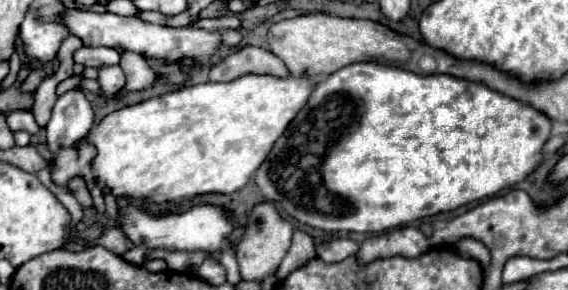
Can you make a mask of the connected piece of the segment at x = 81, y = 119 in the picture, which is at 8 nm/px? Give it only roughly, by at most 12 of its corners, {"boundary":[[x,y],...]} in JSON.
{"boundary":[[82,89],[58,97],[46,125],[48,149],[84,139],[94,111]]}

